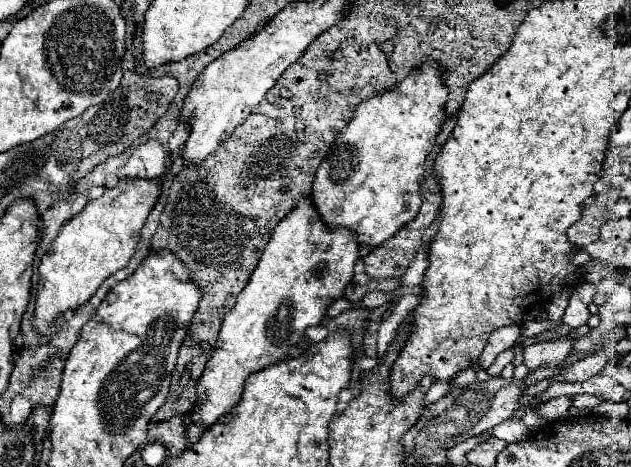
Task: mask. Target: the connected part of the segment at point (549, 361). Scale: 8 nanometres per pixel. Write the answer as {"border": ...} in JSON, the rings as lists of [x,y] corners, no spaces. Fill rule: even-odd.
{"border":[[[560,337],[558,341],[530,345],[524,349],[524,365],[528,367],[528,371],[558,367],[564,361],[564,357],[570,355],[572,343],[574,341],[570,337]]]}

